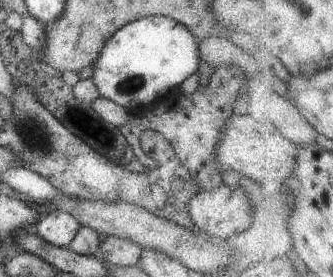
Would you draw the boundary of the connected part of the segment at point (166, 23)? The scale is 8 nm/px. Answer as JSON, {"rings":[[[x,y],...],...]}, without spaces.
{"rings":[[[147,16],[124,23],[106,39],[96,61],[91,64],[90,79],[99,97],[123,107],[126,111],[132,111],[138,105],[148,105],[165,97],[172,89],[179,87],[186,77],[197,72],[198,65],[200,65],[198,41],[190,35],[186,27],[168,17]]]}

